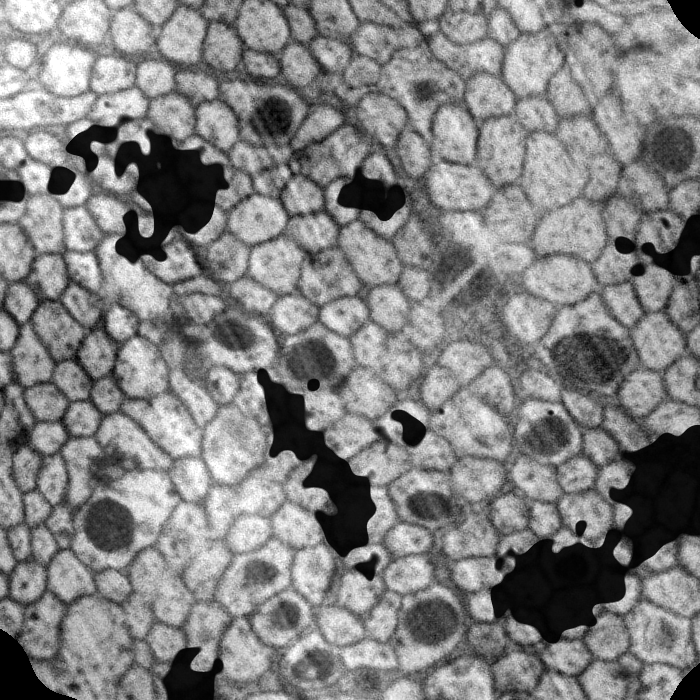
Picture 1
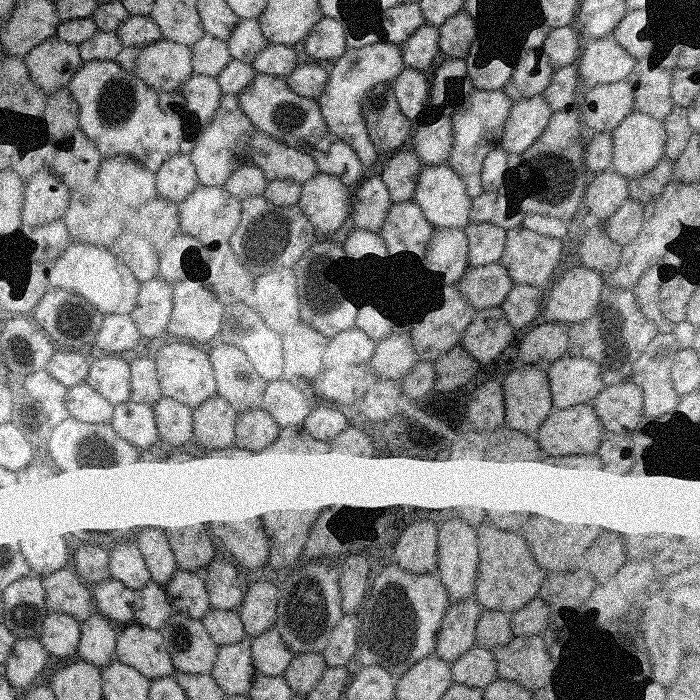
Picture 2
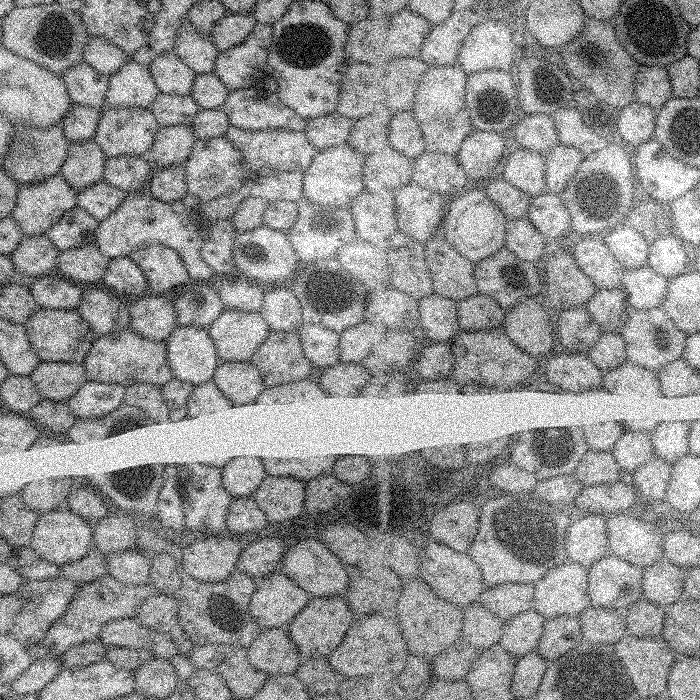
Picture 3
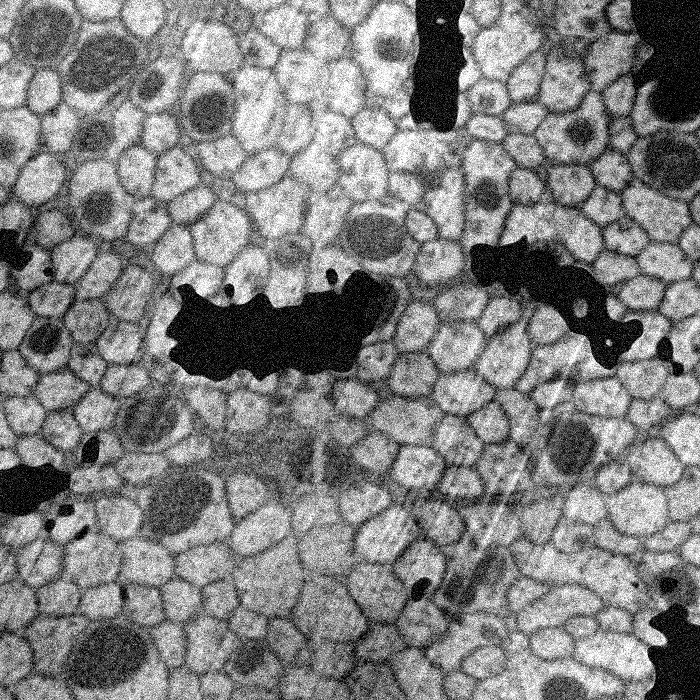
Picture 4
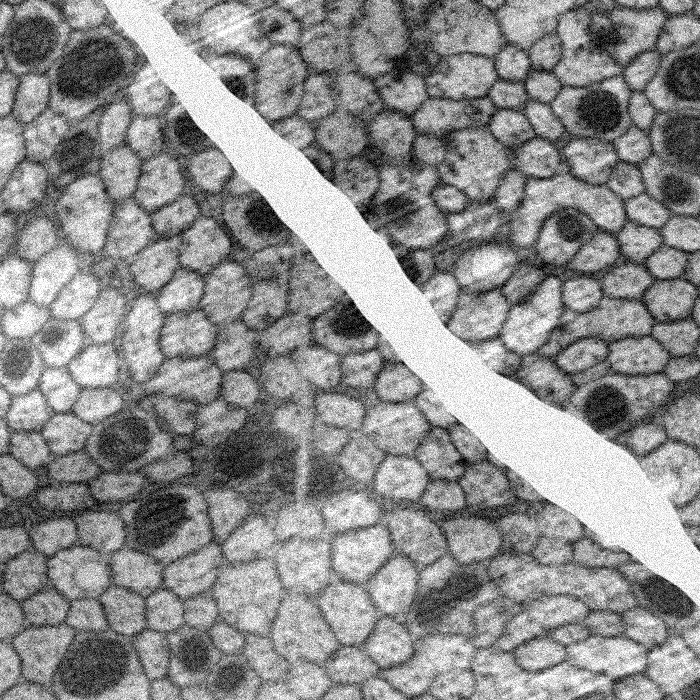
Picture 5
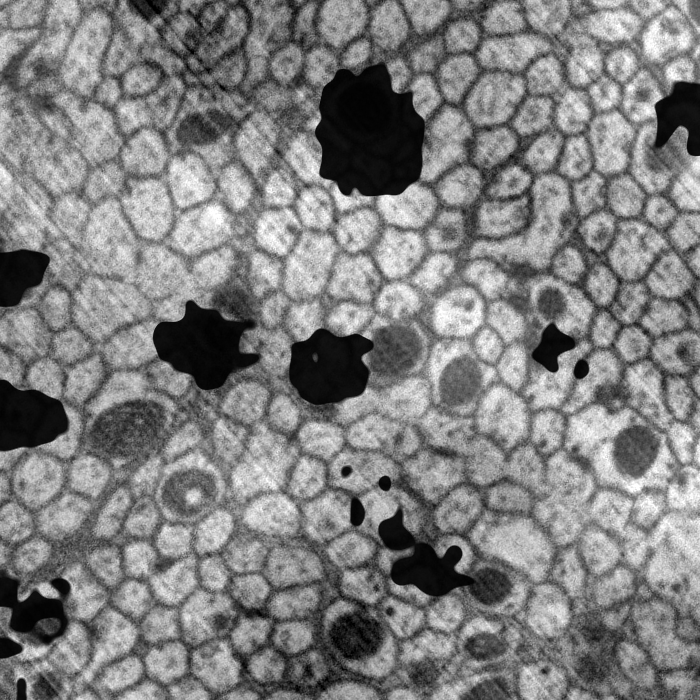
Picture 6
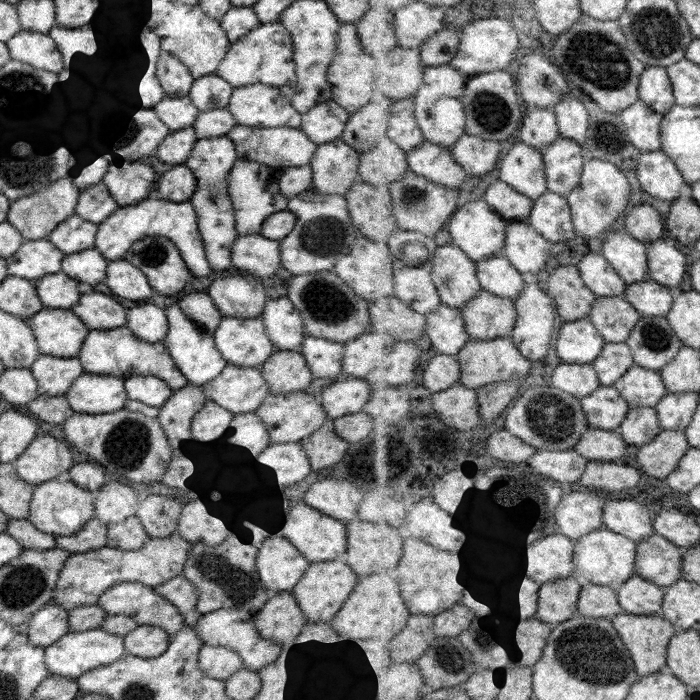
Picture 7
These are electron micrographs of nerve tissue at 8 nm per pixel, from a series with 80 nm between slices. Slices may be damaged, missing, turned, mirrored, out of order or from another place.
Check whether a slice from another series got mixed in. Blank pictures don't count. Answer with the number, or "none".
none

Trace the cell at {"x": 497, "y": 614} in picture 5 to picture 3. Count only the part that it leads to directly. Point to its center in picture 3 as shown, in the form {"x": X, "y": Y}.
{"x": 160, "y": 614}

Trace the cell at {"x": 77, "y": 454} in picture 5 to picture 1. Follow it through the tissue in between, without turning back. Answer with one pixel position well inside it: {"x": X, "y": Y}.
{"x": 600, "y": 447}

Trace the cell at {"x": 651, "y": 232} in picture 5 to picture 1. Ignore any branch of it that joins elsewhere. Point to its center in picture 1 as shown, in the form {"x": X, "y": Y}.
{"x": 110, "y": 214}

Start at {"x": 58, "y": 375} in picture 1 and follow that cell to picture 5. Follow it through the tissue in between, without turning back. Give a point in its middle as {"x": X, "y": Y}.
{"x": 543, "y": 86}

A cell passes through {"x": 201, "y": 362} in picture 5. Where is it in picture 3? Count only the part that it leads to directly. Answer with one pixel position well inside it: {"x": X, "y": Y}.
{"x": 491, "y": 359}

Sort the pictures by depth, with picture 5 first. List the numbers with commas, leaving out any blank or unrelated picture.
5, 7, 4, 2, 6, 3, 1

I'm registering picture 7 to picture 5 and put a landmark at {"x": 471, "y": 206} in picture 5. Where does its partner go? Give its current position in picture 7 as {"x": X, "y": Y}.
{"x": 254, "y": 232}

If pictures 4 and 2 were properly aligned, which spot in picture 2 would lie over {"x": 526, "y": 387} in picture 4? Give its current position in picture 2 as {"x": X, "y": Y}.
{"x": 473, "y": 189}

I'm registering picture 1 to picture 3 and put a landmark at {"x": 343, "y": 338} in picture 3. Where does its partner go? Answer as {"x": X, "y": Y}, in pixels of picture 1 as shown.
{"x": 354, "y": 338}

